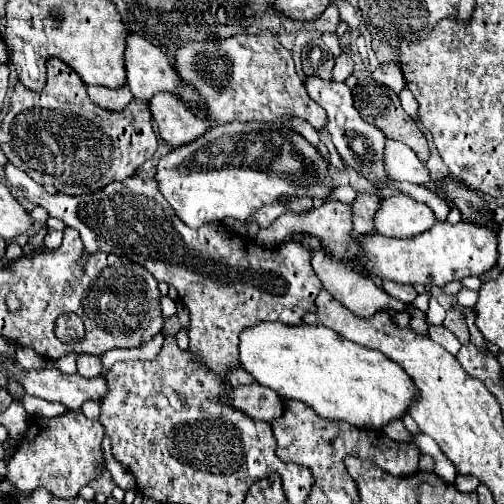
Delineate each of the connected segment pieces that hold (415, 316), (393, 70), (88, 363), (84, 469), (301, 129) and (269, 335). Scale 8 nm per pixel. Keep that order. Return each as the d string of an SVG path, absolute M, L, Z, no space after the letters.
M409 310L411 314L411 328L415 332L421 332L421 334L427 334L427 320L425 320L425 314L419 312L419 310Z
M393 64L379 66L377 70L372 72L372 78L381 84L387 84L393 92L401 92L405 88L405 80L403 80L399 68Z
M81 354L77 358L77 372L79 376L99 376L101 374L101 358L99 356L91 356L91 354Z
M69 410L65 416L51 418L51 420L49 418L37 418L29 424L25 436L21 438L21 442L13 454L13 458L9 460L7 480L11 480L21 492L31 492L37 486L43 486L53 496L75 498L79 494L79 490L99 474L99 466L103 464L101 438L103 438L103 426L97 420L85 418L81 410Z
M291 120L291 122L293 122L293 128L295 128L307 142L311 142L311 146L319 148L319 134L317 134L307 122L301 122L301 120Z
M259 322L255 326L249 326L239 336L239 362L241 368L255 378L257 384L269 386L281 396L311 406L321 418L343 420L357 428L381 428L389 420L405 416L407 406L417 398L411 378L403 372L403 368L399 368L399 364L391 362L377 350L365 348L343 338L341 334L335 334L325 326L287 326L281 322Z

